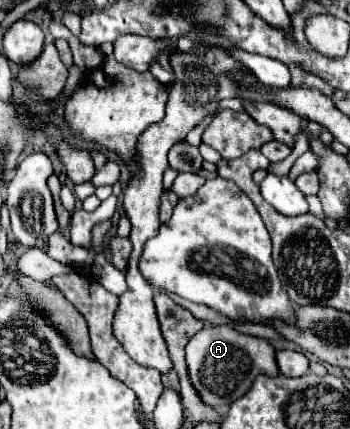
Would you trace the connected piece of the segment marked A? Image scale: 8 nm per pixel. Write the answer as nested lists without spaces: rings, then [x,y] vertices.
[[[205,326],[197,332],[187,344],[187,366],[189,378],[197,388],[203,402],[217,408],[219,412],[227,410],[227,406],[243,396],[259,374],[265,376],[279,376],[279,366],[275,360],[275,348],[255,336],[247,336],[237,332],[233,326]]]

